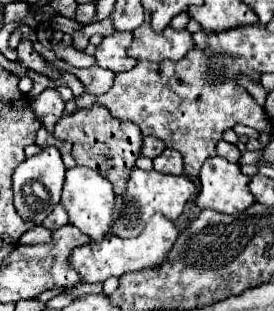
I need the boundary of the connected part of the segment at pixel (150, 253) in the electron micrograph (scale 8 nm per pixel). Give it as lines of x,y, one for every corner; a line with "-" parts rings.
158,212
150,218
150,222
136,238
118,238
116,234
110,234
102,242
90,242
86,246
78,246
70,256
70,264
82,276
82,282
104,282
110,276
122,276
144,268
156,268
166,262
168,252
172,250
178,234
180,228

